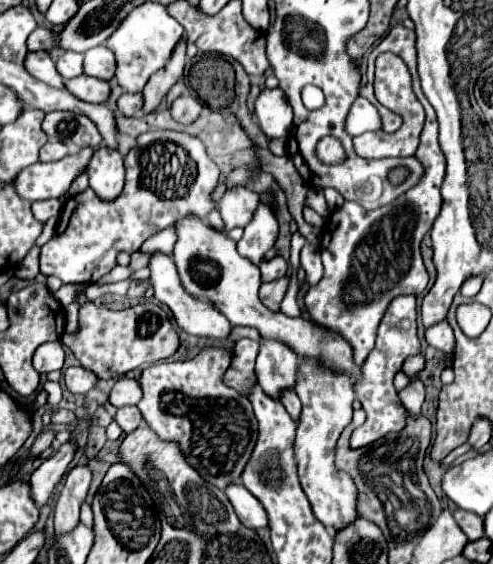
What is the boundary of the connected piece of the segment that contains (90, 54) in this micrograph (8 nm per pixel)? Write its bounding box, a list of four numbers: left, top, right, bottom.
[83,45,115,81]

